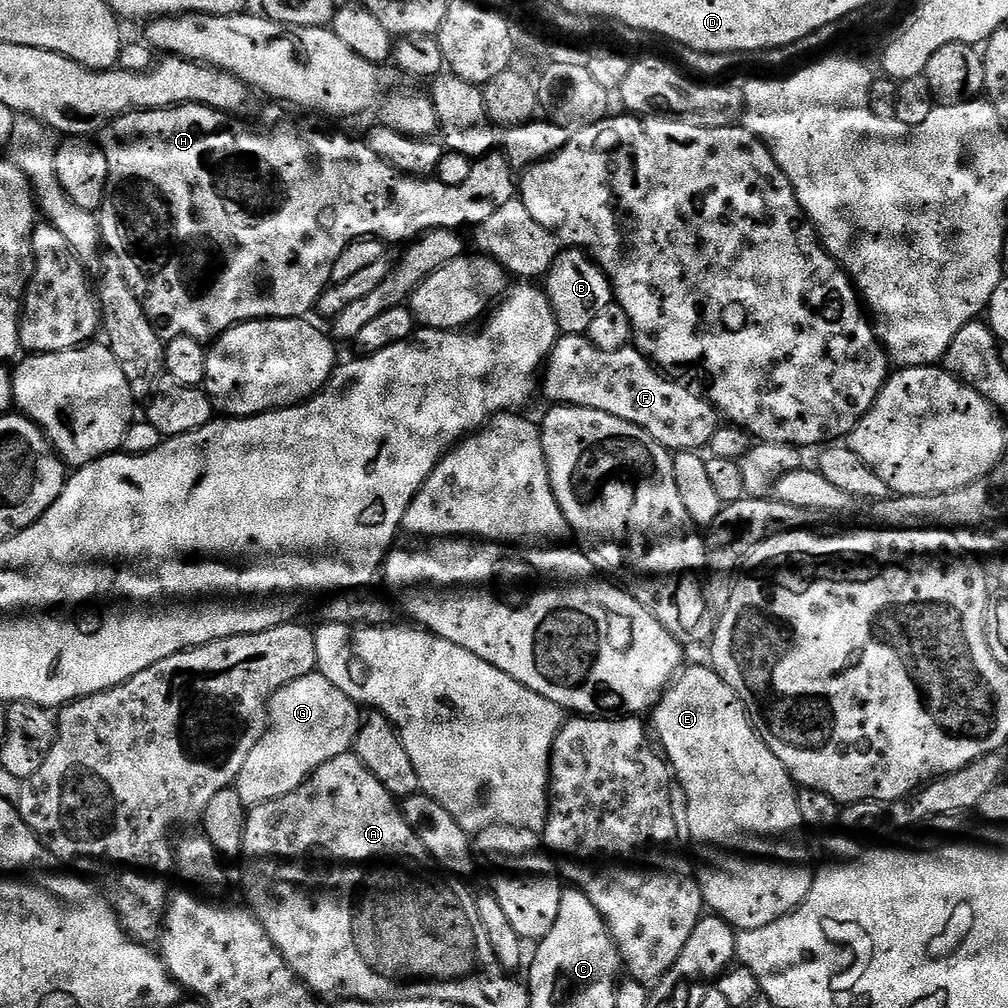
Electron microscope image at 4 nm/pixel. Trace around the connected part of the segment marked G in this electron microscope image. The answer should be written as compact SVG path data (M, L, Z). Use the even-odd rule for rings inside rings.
M319 671L282 686L268 704L268 729L258 746L250 750L242 774L236 779L234 786L242 802L245 806L261 804L298 790L318 766L326 766L330 758L353 751L361 719L361 705L342 694L342 690Z

